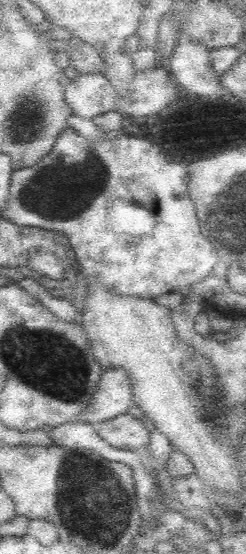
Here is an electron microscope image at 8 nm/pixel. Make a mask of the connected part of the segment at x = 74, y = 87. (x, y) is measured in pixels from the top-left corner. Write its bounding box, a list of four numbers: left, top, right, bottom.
[66,73,118,119]

